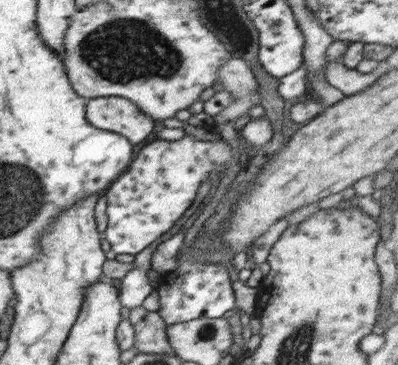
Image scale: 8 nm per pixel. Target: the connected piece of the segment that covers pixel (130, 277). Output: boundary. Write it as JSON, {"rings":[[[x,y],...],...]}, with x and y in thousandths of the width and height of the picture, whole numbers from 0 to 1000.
{"rings":[[[382,666],[342,699],[337,712],[339,734],[322,742],[307,762],[299,827],[304,838],[324,849],[357,841],[367,811],[387,795],[377,781],[372,742],[382,742],[382,699],[394,674],[405,666]]]}

